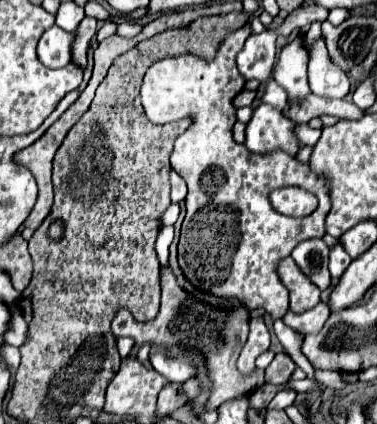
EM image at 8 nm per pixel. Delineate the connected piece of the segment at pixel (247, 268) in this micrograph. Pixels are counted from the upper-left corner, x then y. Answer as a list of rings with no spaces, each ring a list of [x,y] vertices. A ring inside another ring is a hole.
[[[243,26],[231,36],[227,36],[215,60],[211,62],[205,62],[203,58],[193,54],[163,58],[155,62],[143,78],[141,102],[151,122],[159,122],[159,118],[163,116],[167,116],[167,120],[191,118],[191,126],[175,140],[175,148],[171,154],[171,168],[187,182],[189,188],[185,200],[187,216],[183,220],[181,240],[179,240],[179,266],[183,268],[185,276],[199,290],[211,292],[215,296],[237,298],[239,302],[247,304],[249,310],[265,308],[273,316],[273,320],[277,320],[289,310],[289,292],[277,272],[279,262],[291,256],[293,248],[299,242],[309,238],[321,238],[325,234],[325,216],[329,214],[331,202],[327,196],[327,184],[323,184],[323,178],[315,176],[315,172],[311,172],[307,164],[297,162],[293,156],[287,156],[285,152],[273,152],[271,156],[255,156],[253,152],[247,152],[243,144],[237,144],[233,140],[231,128],[235,122],[235,106],[231,100],[235,98],[235,94],[243,90],[245,84],[245,78],[239,74],[235,66],[235,56],[243,48],[249,34],[251,28]],[[285,186],[299,186],[315,194],[319,200],[317,210],[305,218],[291,218],[279,214],[271,206],[269,194]]]

